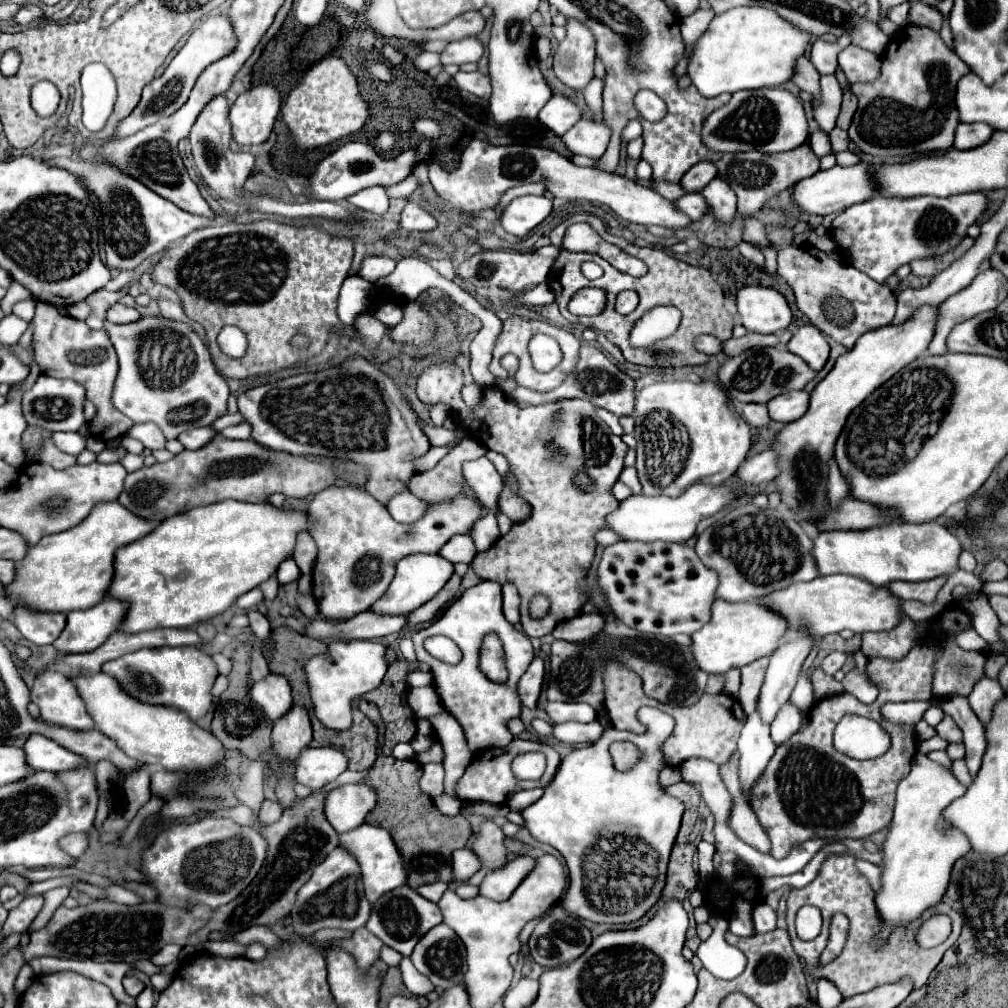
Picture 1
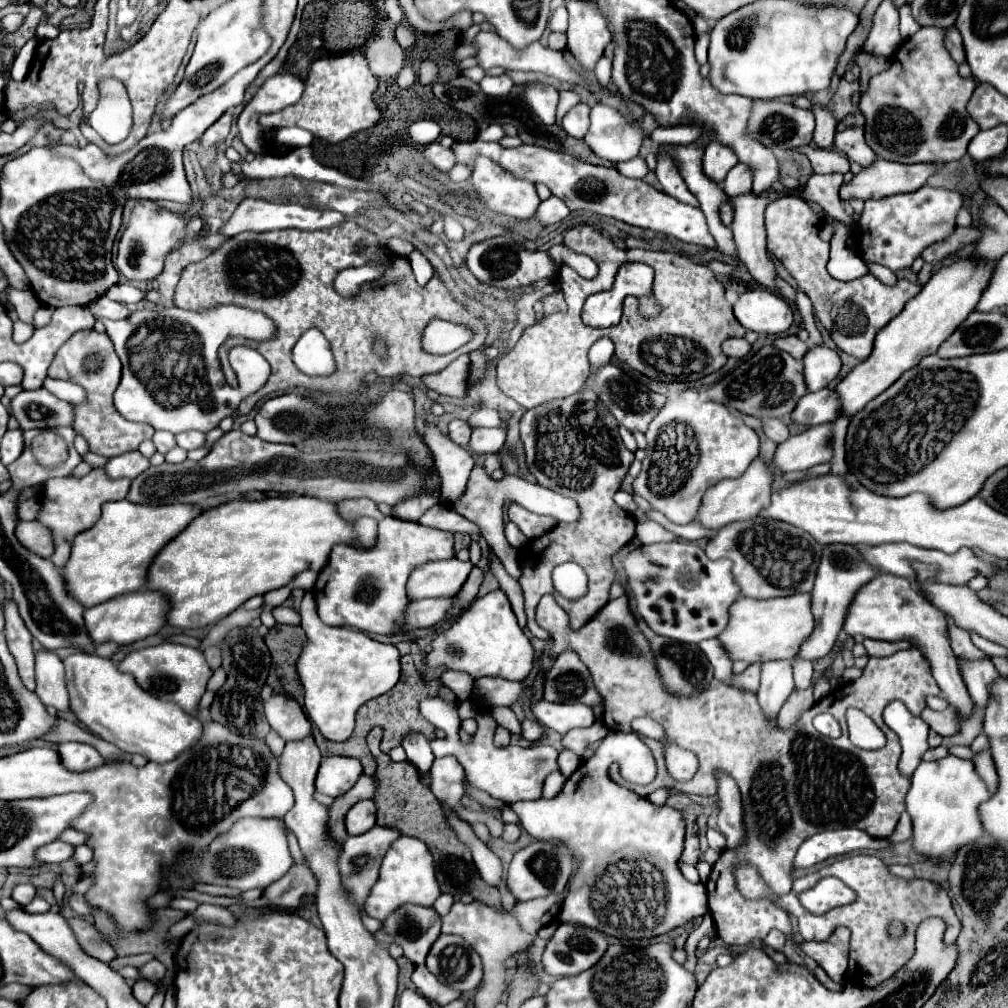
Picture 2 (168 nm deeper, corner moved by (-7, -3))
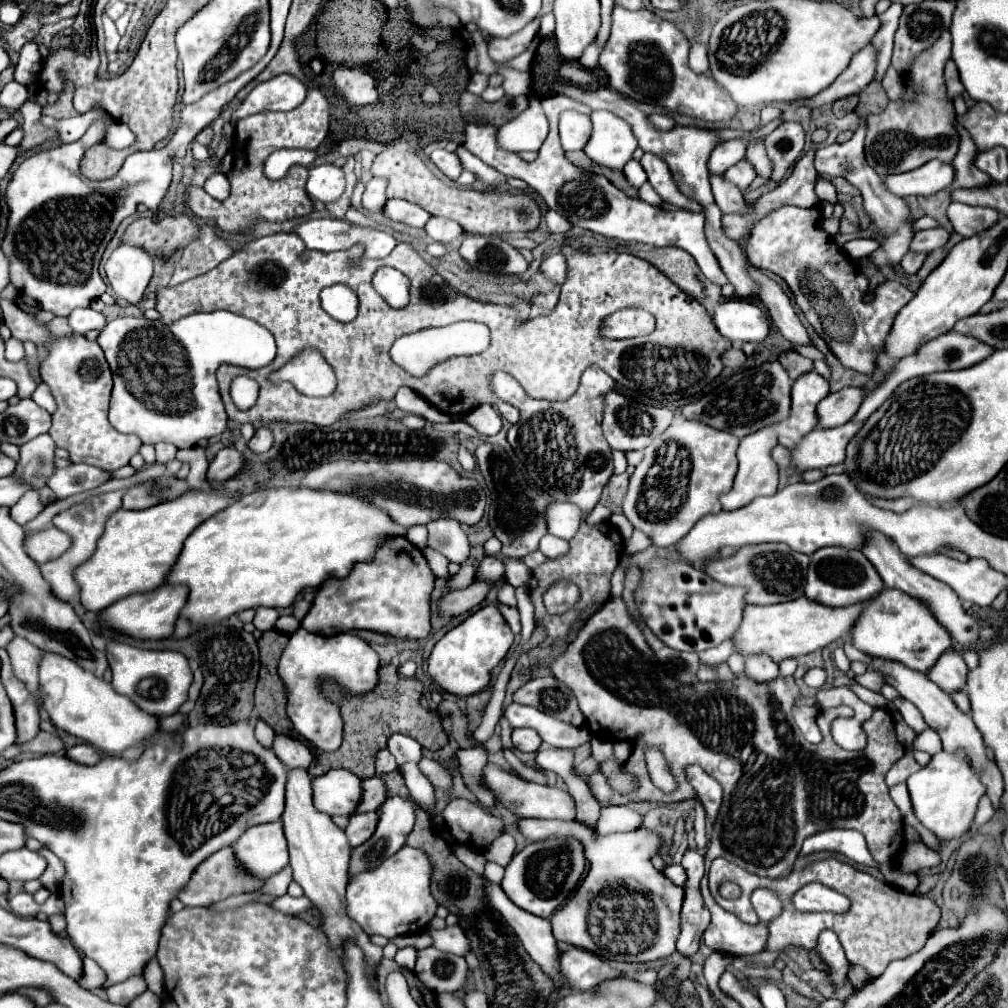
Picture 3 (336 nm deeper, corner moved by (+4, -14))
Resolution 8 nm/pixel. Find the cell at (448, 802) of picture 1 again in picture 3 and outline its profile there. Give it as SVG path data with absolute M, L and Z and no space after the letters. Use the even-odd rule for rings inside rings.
M490 861L486 863L486 871L484 871L484 877L486 877L488 881L500 883L502 875L504 875L504 867L500 867L500 865L496 865L496 863L490 863Z

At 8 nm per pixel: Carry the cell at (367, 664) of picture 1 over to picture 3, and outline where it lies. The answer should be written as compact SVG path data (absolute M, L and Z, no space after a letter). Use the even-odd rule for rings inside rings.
M298 627L280 657L278 675L288 693L288 717L294 729L316 749L336 751L342 743L342 717L340 707L322 693L324 681L338 683L348 695L366 695L380 683L378 653L352 633L322 637Z

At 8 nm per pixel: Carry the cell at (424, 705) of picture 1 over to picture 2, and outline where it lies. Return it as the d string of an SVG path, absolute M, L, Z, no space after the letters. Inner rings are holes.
M427 698L421 702L421 714L435 724L435 728L445 732L443 740L433 740L431 742L431 750L436 758L444 756L455 756L459 760L459 764L465 768L467 772L467 782L477 788L487 792L491 798L503 800L503 802L519 802L519 800L539 800L541 792L543 792L543 780L549 772L557 770L557 756L559 752L551 746L529 746L529 748L519 748L519 746L507 746L507 748L495 748L493 744L493 734L497 728L495 718L491 716L491 712L481 712L477 716L479 720L479 730L473 736L473 740L469 744L463 744L459 740L457 728L459 728L458 703L447 704L441 698Z

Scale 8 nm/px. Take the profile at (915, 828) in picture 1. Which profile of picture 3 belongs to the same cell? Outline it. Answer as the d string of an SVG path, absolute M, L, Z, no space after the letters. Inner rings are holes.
M946 751L936 753L926 767L908 777L908 791L916 819L940 841L960 839L970 831L978 799L986 793L978 775L964 763L964 755L948 755Z

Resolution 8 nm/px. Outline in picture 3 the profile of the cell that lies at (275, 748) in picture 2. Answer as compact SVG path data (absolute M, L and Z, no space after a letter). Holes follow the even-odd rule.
M262 719L256 723L256 739L258 739L264 747L270 747L270 745L272 745L272 739L274 739L272 727L266 725Z

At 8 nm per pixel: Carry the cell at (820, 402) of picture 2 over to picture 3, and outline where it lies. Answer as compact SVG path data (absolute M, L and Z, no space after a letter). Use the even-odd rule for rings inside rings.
M846 387L838 393L830 393L828 397L824 397L816 407L818 427L832 429L844 425L856 413L856 407L860 407L862 397L864 391L858 387Z

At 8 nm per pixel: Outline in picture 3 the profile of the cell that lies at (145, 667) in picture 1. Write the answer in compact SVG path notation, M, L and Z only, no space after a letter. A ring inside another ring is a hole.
M110 641L106 647L108 663L112 667L112 687L128 695L138 707L156 717L174 715L188 699L188 687L192 683L192 671L188 659L178 651L146 651L128 643Z

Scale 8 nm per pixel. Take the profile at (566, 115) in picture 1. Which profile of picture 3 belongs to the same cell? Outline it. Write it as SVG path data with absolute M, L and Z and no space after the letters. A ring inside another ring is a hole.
M564 111L560 115L560 141L564 151L578 151L588 141L592 131L592 123L588 115L580 115L576 111Z

